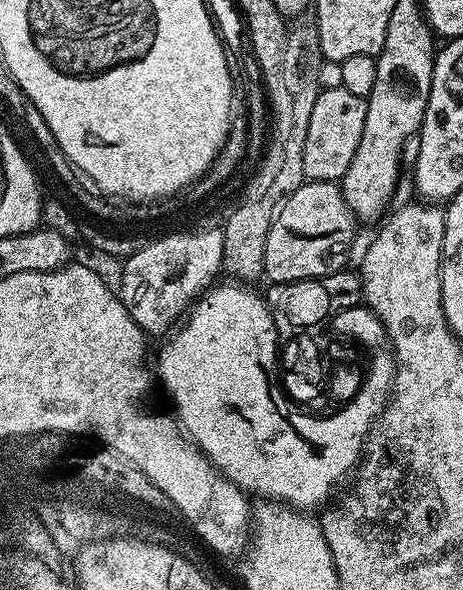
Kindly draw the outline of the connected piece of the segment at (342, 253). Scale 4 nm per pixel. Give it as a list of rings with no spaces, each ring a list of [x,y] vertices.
[[[328,180],[302,183],[282,201],[264,246],[264,273],[270,284],[321,280],[346,268],[349,247],[356,233],[356,221],[344,202],[342,189]]]

